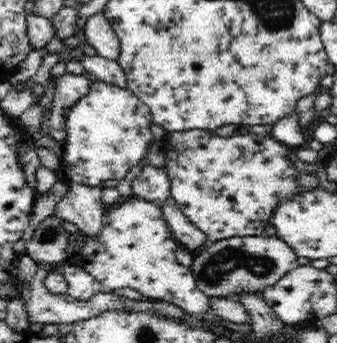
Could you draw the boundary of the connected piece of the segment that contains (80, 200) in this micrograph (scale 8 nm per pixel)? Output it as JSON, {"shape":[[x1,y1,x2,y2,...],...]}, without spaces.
{"shape":[[108,180,96,187,69,183,67,193,57,203,49,219,67,220,75,224,82,235,97,238,107,211,102,203,102,187,116,187,118,183,116,180]]}

